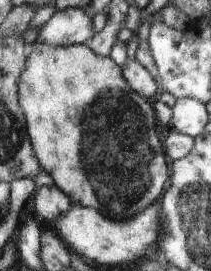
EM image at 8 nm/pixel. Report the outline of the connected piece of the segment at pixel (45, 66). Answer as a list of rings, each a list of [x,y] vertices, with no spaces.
[[[35,43],[28,50],[25,70],[18,82],[18,101],[21,110],[24,112],[28,135],[34,150],[35,158],[39,166],[49,174],[54,185],[65,193],[71,201],[79,203],[81,206],[92,208],[107,218],[114,221],[131,220],[133,217],[144,212],[155,203],[155,199],[161,197],[165,183],[169,179],[169,165],[167,165],[167,155],[163,153],[161,141],[157,137],[157,125],[155,125],[155,113],[153,107],[143,99],[141,94],[135,93],[134,89],[125,81],[122,68],[118,67],[114,61],[108,57],[100,57],[95,54],[89,46],[76,44],[71,46],[49,46],[46,44]]]

